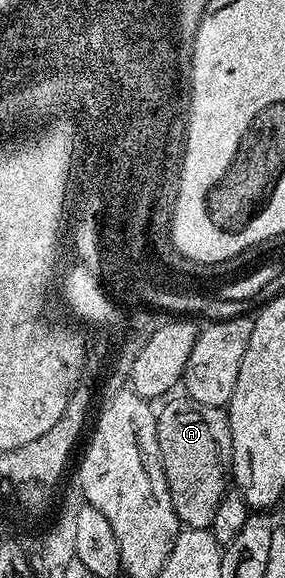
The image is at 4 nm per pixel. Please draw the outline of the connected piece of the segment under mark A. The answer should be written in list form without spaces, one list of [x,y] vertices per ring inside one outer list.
[[[180,395],[158,410],[157,443],[169,499],[180,522],[189,529],[210,529],[221,499],[229,492],[231,471],[231,432],[226,408],[209,407]]]

